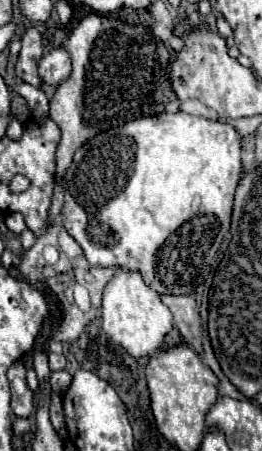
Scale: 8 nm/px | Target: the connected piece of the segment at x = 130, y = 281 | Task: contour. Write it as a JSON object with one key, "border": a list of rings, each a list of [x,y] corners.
{"border":[[[119,269],[103,291],[103,331],[113,343],[125,347],[133,357],[143,357],[153,353],[163,337],[173,329],[171,311],[161,303],[159,293],[153,291],[141,277],[139,271]]]}

